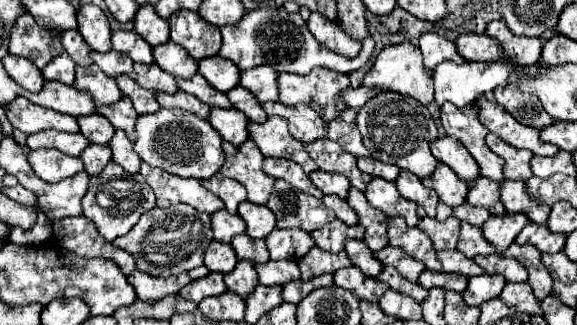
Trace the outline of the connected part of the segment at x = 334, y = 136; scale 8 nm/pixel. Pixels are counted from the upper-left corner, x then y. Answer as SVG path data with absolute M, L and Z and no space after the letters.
M356 109L342 111L332 123L328 123L328 139L336 141L344 151L354 157L368 157L370 151L364 147L358 125L356 125Z

